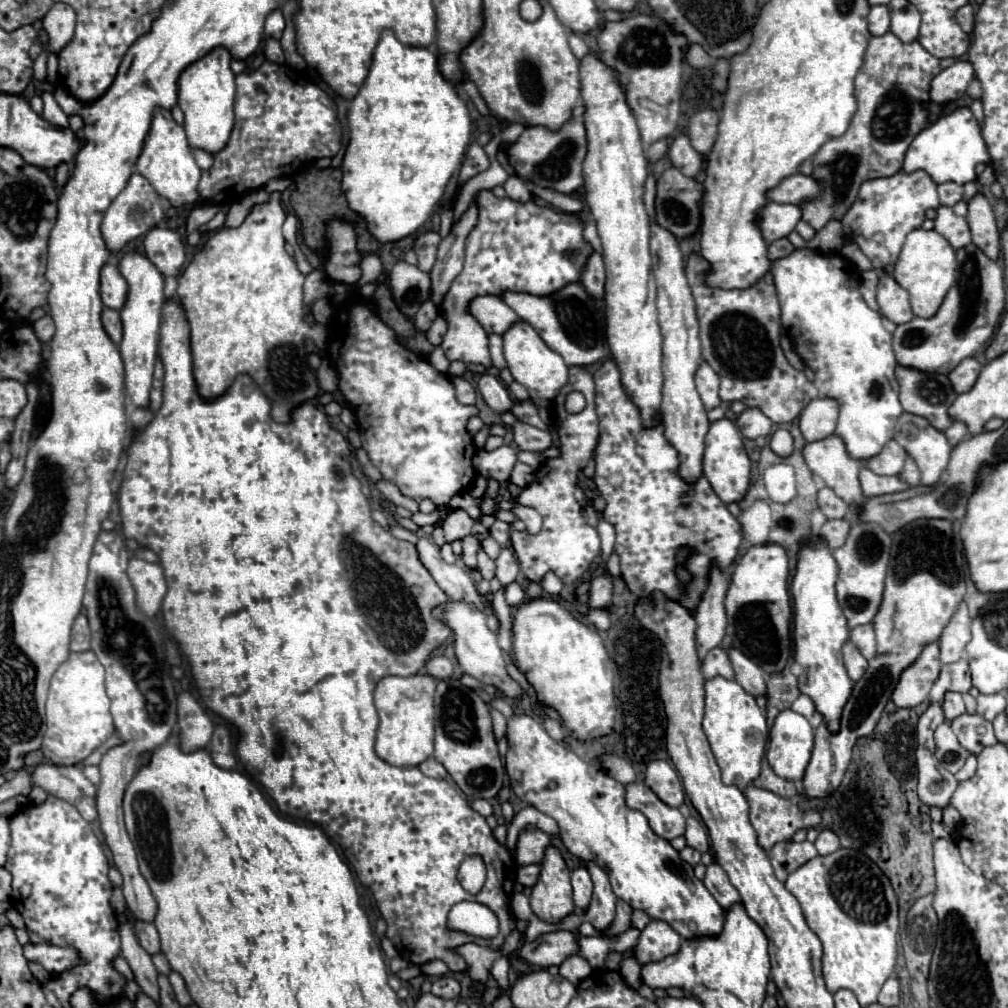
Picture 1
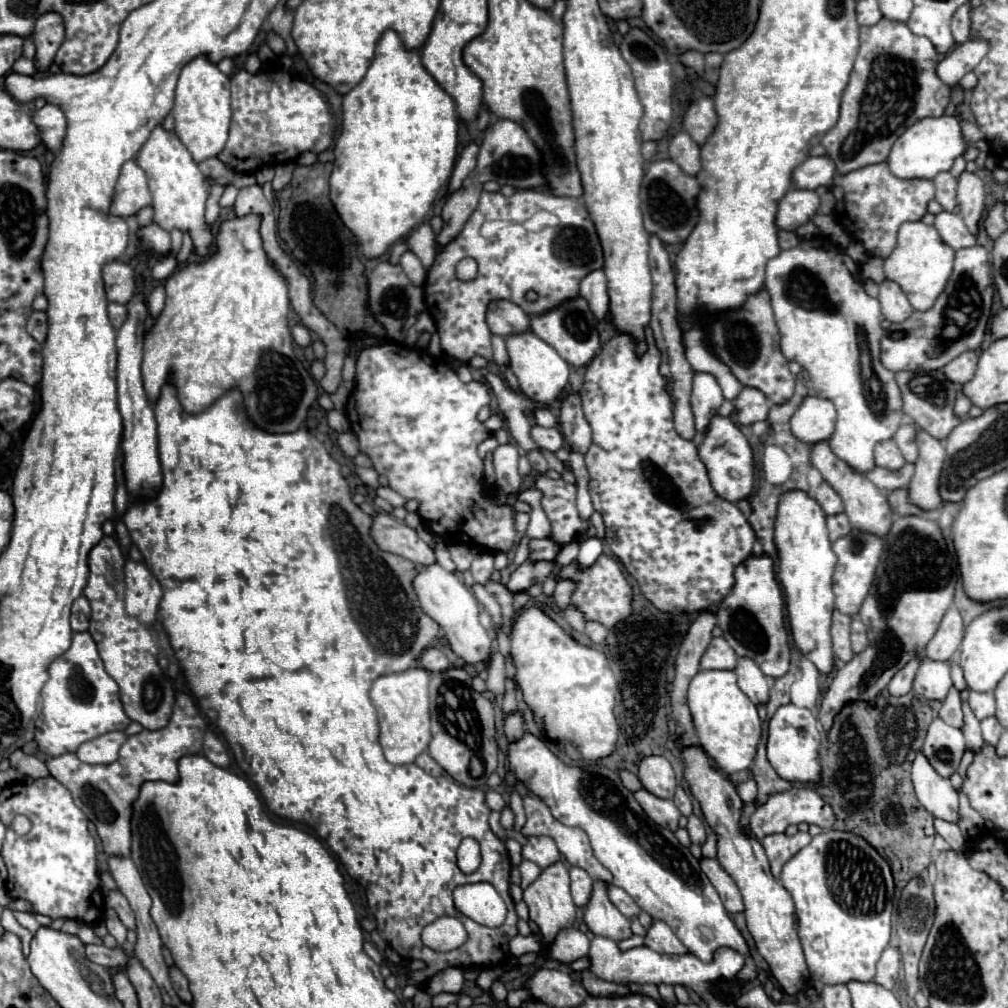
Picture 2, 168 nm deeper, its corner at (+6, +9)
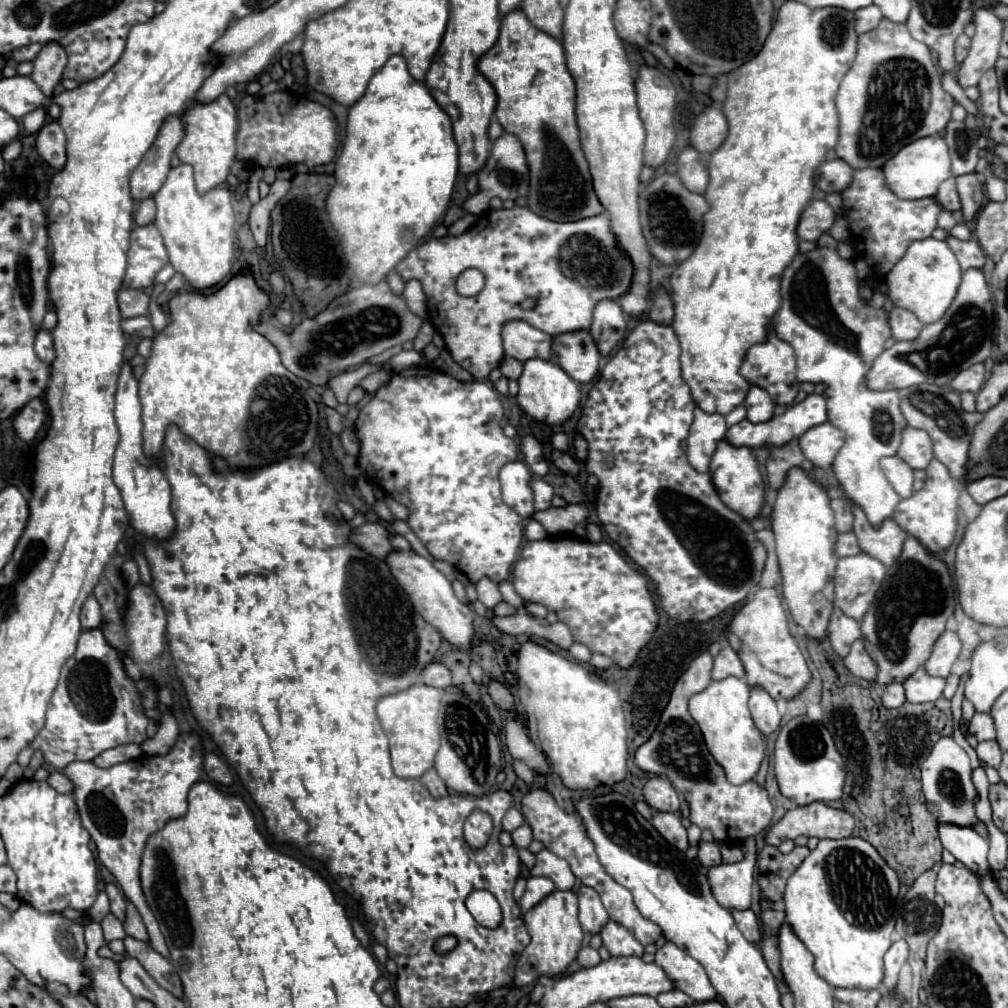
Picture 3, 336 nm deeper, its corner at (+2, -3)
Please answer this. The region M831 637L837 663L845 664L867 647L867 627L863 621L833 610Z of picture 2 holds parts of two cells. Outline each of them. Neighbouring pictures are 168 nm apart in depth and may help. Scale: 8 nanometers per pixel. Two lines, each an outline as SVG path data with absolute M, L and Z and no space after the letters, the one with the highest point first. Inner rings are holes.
M833 610L831 623L831 637L834 657L837 663L845 664L853 659L854 653L850 643L850 628L853 617Z
M853 619L851 622L850 643L854 654L861 653L867 647L867 627L859 619Z

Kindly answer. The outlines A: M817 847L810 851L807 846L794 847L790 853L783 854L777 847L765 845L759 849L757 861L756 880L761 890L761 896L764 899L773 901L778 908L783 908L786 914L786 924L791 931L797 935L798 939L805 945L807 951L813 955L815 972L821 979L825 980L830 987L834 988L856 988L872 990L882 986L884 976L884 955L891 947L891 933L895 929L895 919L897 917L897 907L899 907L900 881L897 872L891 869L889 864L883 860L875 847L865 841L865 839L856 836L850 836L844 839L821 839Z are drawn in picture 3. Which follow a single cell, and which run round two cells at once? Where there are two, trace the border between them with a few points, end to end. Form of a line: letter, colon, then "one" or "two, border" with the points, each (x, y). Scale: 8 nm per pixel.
A: two, border (810, 851), (788, 877), (783, 892), (782, 907)

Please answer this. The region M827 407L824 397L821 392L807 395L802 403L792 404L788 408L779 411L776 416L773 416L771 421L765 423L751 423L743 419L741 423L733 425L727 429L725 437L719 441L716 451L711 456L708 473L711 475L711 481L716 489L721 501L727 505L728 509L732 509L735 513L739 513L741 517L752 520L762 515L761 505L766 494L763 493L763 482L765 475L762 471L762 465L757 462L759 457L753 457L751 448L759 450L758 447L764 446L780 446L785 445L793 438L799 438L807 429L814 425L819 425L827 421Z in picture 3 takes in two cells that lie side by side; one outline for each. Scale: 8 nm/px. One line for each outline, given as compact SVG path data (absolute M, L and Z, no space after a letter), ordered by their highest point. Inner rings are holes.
M816 392L814 394L807 395L806 399L802 403L792 404L788 408L779 411L776 416L773 416L771 421L765 423L751 423L746 419L743 419L741 423L733 425L727 429L725 433L726 441L731 442L731 445L735 447L749 447L755 450L759 450L758 447L763 447L763 443L767 443L764 446L780 446L785 445L788 441L793 438L799 438L807 429L813 427L814 425L819 425L827 421L827 407L824 397L822 397L821 392Z
M725 438L719 441L716 451L711 456L708 473L711 475L711 481L716 489L721 501L727 505L728 509L732 509L735 513L739 513L741 517L752 520L762 515L761 505L763 505L763 498L766 494L763 493L763 482L765 475L762 471L762 465L757 462L759 457L753 457L749 447L735 447L731 442L726 441Z

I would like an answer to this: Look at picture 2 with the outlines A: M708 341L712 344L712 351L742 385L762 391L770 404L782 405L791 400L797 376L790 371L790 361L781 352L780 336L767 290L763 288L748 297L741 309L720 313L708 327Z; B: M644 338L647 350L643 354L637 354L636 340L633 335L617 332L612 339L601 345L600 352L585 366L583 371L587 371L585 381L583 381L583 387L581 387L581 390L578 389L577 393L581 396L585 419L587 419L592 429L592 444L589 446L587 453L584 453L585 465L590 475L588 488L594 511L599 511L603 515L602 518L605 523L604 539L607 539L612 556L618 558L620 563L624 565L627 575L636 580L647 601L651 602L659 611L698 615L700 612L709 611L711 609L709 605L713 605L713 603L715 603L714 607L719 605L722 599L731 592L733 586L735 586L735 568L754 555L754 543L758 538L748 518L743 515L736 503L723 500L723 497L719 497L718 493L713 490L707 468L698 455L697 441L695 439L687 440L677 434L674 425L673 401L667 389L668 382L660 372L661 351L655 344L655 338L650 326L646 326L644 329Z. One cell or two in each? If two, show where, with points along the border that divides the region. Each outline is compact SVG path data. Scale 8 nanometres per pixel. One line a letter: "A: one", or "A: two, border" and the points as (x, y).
A: one
B: one

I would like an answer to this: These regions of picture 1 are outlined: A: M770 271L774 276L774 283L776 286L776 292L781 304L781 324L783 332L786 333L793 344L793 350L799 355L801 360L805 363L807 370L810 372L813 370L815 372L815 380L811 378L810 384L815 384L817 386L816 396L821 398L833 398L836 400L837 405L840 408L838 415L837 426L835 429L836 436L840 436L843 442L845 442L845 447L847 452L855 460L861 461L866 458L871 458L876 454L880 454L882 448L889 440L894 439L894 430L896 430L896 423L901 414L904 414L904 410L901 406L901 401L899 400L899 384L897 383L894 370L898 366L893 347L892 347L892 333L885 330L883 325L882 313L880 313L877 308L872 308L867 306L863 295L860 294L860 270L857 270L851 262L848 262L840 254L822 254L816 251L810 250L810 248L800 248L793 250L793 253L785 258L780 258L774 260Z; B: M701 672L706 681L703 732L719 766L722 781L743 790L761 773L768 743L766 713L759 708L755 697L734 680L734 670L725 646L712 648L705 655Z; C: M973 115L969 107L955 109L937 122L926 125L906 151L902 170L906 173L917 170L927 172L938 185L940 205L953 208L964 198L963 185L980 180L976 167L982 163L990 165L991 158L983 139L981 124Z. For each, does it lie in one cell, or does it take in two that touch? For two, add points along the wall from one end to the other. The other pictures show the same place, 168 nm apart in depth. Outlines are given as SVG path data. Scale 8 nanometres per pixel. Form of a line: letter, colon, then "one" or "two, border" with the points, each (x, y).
A: one
B: two, border (705, 680), (717, 675), (733, 680)
C: two, border (937, 184), (945, 181), (955, 181), (962, 185)

